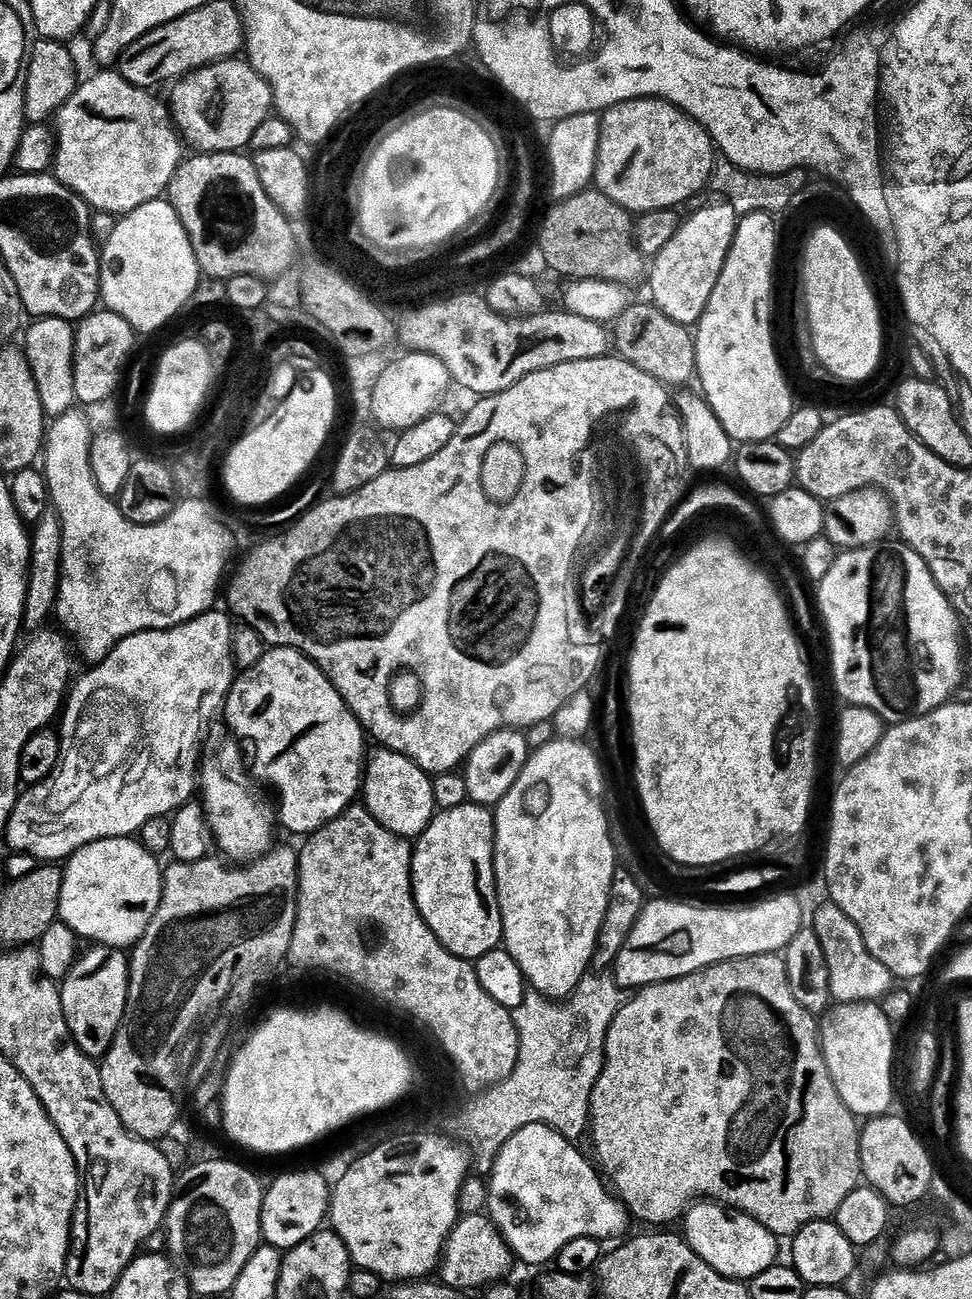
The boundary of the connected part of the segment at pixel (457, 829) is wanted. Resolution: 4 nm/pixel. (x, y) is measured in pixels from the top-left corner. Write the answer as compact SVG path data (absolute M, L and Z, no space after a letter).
M467 802L453 809L437 811L430 826L418 837L412 849L412 893L418 910L434 930L438 942L458 958L475 962L482 954L501 947L504 939L502 914L496 893L496 818L491 807Z

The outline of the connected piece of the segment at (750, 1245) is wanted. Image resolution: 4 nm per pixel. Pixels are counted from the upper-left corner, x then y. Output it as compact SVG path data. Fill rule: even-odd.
M696 1202L683 1217L682 1235L689 1246L706 1261L731 1280L751 1282L758 1274L770 1270L778 1263L781 1241L762 1226L754 1217L744 1212L729 1210L719 1202Z

